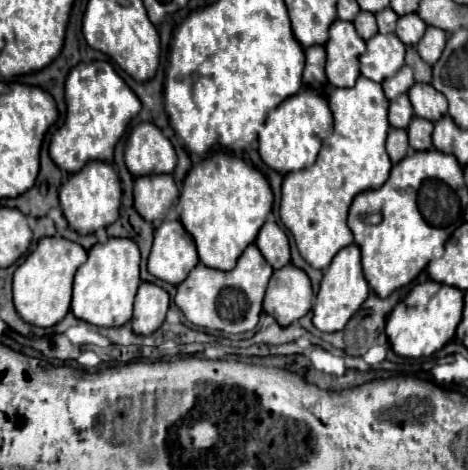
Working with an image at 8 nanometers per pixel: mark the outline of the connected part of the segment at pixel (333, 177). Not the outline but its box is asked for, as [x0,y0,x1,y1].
[279,77,391,269]

